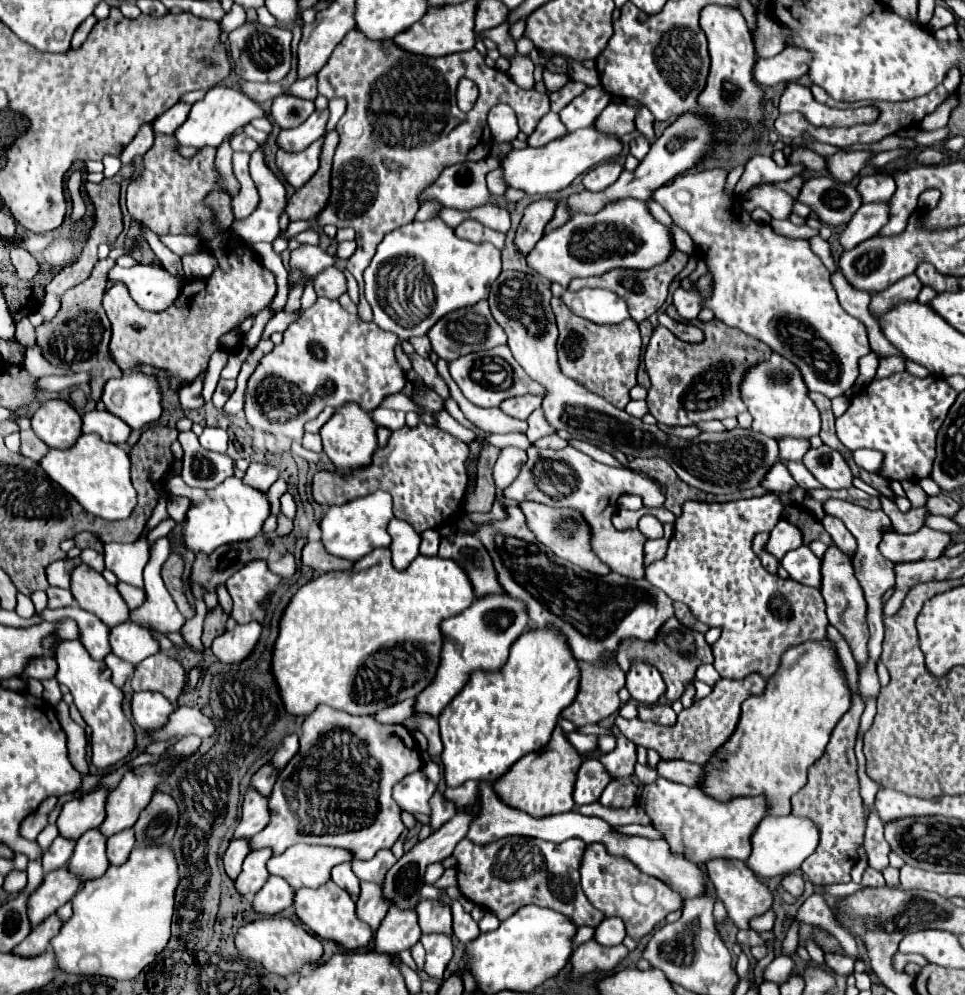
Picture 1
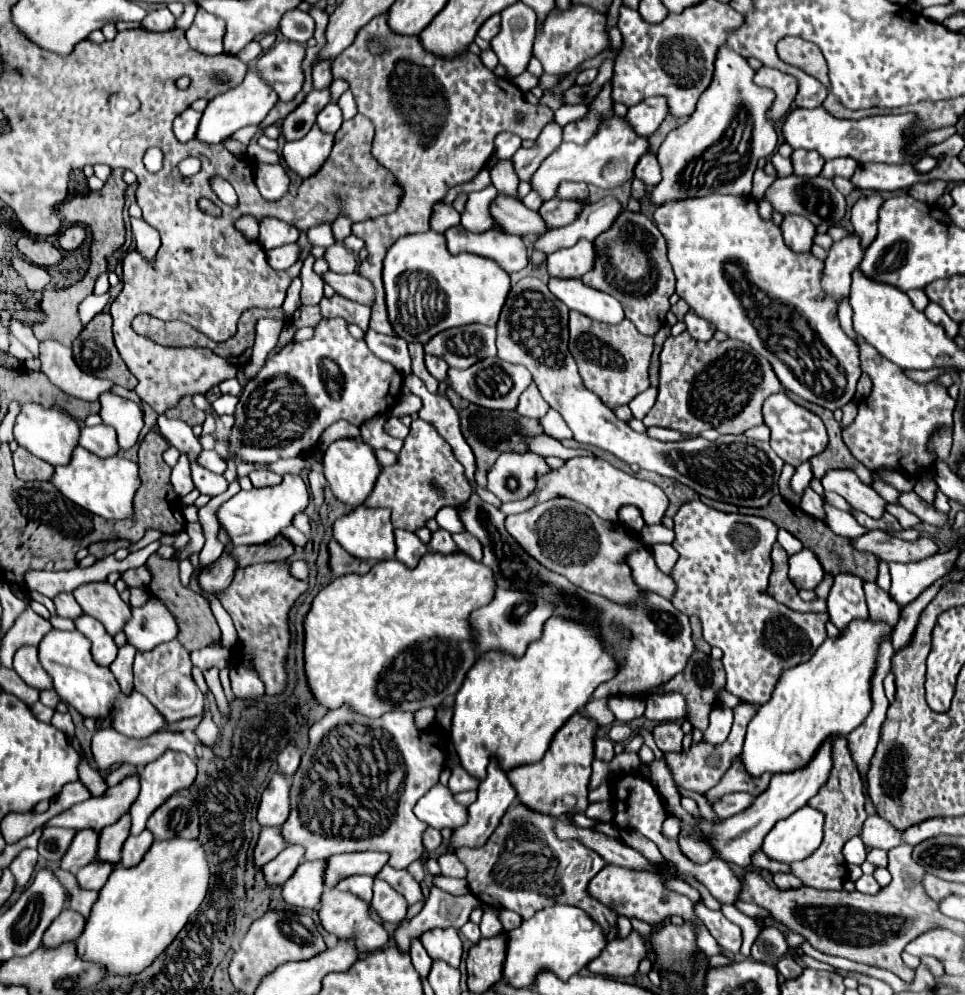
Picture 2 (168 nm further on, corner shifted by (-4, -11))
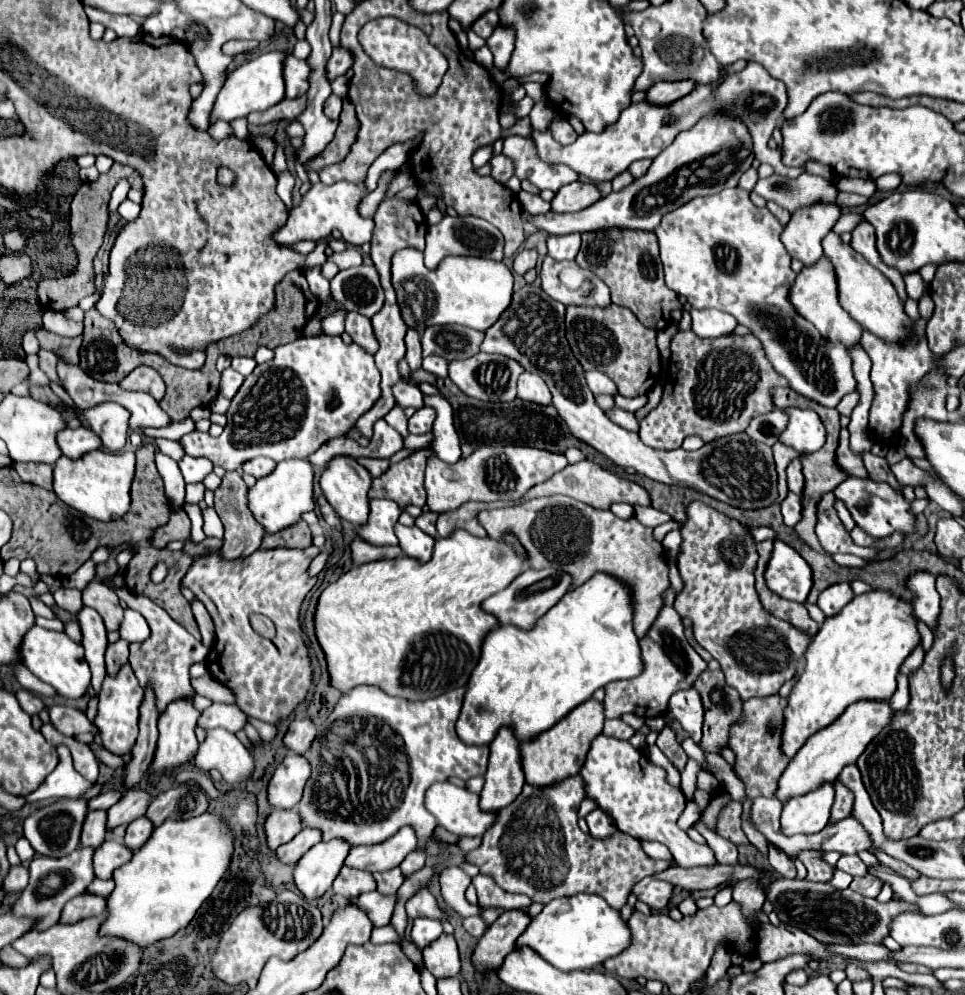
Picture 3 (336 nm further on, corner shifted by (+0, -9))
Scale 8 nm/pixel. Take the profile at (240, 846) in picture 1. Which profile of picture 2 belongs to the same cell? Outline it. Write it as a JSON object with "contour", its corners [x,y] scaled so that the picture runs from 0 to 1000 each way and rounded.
{"contour":[[[272,832],[269,842],[263,850],[263,870],[272,872],[276,866],[280,866],[288,856],[294,852],[294,842],[290,838],[290,832]]]}

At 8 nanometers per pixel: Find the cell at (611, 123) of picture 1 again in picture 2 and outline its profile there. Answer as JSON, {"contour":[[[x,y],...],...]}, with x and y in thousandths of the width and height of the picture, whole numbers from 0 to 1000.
{"contour":[[[678,96],[655,107],[647,121],[655,127],[655,131],[659,131],[659,135],[663,135],[665,139],[672,139],[684,127],[690,115],[692,115],[690,101],[684,96]]]}

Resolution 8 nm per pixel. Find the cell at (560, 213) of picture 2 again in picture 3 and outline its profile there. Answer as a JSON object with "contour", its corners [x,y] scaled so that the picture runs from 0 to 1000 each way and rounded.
{"contour":[[[593,183],[582,187],[574,201],[572,211],[574,213],[599,213],[609,207],[613,207],[618,201],[622,201],[622,191],[613,183]]]}

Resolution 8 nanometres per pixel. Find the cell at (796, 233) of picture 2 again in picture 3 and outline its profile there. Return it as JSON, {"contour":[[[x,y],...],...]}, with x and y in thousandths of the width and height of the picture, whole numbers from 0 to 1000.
{"contour":[[[844,205],[841,209],[829,209],[812,227],[810,245],[821,259],[829,261],[833,267],[841,267],[852,257],[852,239],[864,229],[870,217],[873,211],[868,205]]]}

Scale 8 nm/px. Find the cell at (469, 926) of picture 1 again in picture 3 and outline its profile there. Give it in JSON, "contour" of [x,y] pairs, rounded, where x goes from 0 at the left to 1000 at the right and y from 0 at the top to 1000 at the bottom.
{"contour":[[[487,921],[487,923],[481,923],[481,933],[483,933],[489,941],[497,943],[497,941],[506,935],[506,929],[504,929],[497,921]]]}

